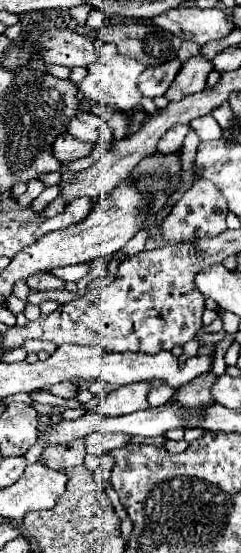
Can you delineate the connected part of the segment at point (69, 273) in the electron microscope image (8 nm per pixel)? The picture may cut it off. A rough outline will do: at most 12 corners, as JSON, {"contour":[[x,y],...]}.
{"contour":[[93,265],[57,267],[49,273],[63,279],[65,283],[75,283],[85,277]]}

